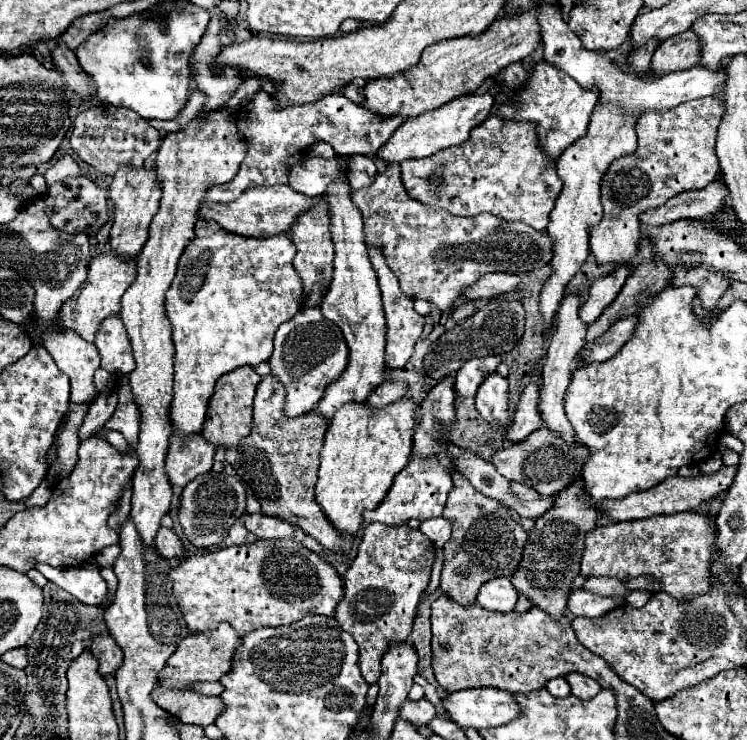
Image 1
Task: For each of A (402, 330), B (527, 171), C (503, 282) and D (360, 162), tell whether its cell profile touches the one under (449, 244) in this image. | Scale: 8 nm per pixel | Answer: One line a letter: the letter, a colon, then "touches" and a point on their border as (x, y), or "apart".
A: touches (392, 271)
B: touches (462, 216)
C: touches (470, 285)
D: touches (366, 186)

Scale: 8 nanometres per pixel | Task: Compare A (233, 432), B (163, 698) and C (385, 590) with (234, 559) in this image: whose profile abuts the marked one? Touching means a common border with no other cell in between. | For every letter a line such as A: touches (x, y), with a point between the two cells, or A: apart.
A: apart
B: touches (217, 626)
C: touches (341, 596)

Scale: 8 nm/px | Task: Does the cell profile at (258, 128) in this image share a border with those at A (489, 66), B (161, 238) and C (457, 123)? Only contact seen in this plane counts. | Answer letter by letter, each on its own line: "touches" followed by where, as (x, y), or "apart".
A: touches (383, 114)
B: touches (240, 163)
C: touches (389, 136)

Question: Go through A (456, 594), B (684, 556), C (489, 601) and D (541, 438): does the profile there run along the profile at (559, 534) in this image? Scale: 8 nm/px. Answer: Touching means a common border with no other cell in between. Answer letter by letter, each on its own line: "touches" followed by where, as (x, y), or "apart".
A: touches (521, 555)
B: touches (584, 547)
C: touches (513, 587)
D: touches (568, 485)

